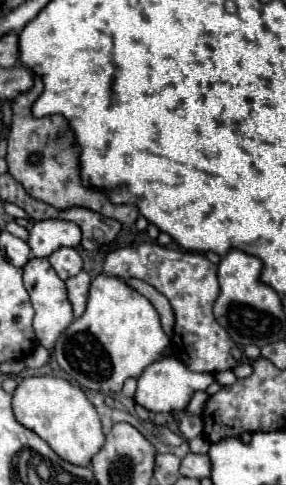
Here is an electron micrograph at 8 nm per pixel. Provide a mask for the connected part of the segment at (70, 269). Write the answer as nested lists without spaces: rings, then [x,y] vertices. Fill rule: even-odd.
[[[60,248],[48,256],[48,262],[56,270],[56,274],[66,280],[82,270],[82,258],[74,248]]]

